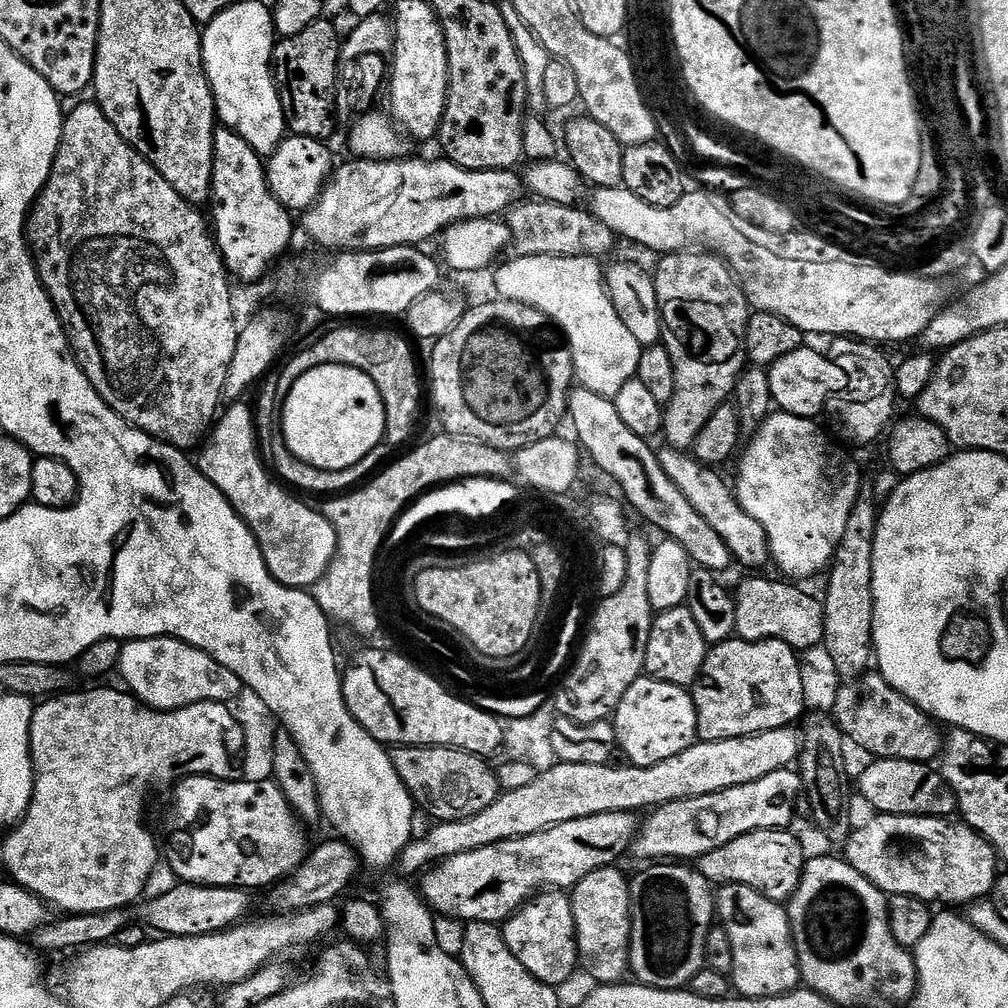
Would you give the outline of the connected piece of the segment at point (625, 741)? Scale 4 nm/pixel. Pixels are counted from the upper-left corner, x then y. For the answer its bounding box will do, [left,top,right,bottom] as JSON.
[614,678,700,768]

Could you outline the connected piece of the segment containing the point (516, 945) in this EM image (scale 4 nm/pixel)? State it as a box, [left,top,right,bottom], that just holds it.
[502,890,580,986]

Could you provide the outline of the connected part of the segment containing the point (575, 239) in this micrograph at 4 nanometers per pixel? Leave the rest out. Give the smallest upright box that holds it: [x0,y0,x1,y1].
[506,202,614,257]

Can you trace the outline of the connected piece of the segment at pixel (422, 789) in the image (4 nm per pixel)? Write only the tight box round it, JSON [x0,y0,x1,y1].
[391,747,502,821]

